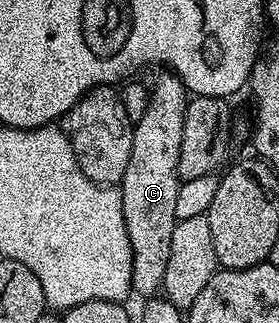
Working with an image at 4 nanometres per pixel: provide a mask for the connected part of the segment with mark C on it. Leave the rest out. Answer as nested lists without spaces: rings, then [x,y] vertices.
[[[165,74],[152,83],[144,117],[140,117],[133,124],[131,157],[120,182],[124,225],[128,229],[128,241],[132,245],[130,286],[135,292],[139,291],[142,297],[150,297],[163,290],[176,222],[176,193],[180,182],[180,137],[184,137],[184,113],[188,92],[177,75]]]

